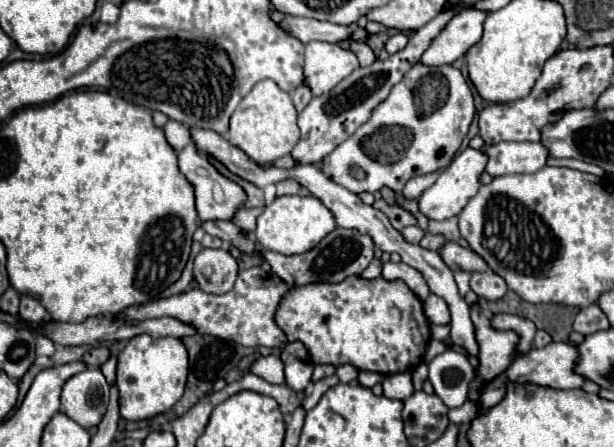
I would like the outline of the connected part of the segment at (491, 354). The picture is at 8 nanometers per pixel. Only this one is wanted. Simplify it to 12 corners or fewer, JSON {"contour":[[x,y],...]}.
{"contour":[[471,307],[479,339],[479,371],[469,399],[501,375],[515,351],[513,331],[491,331],[487,315]]}

